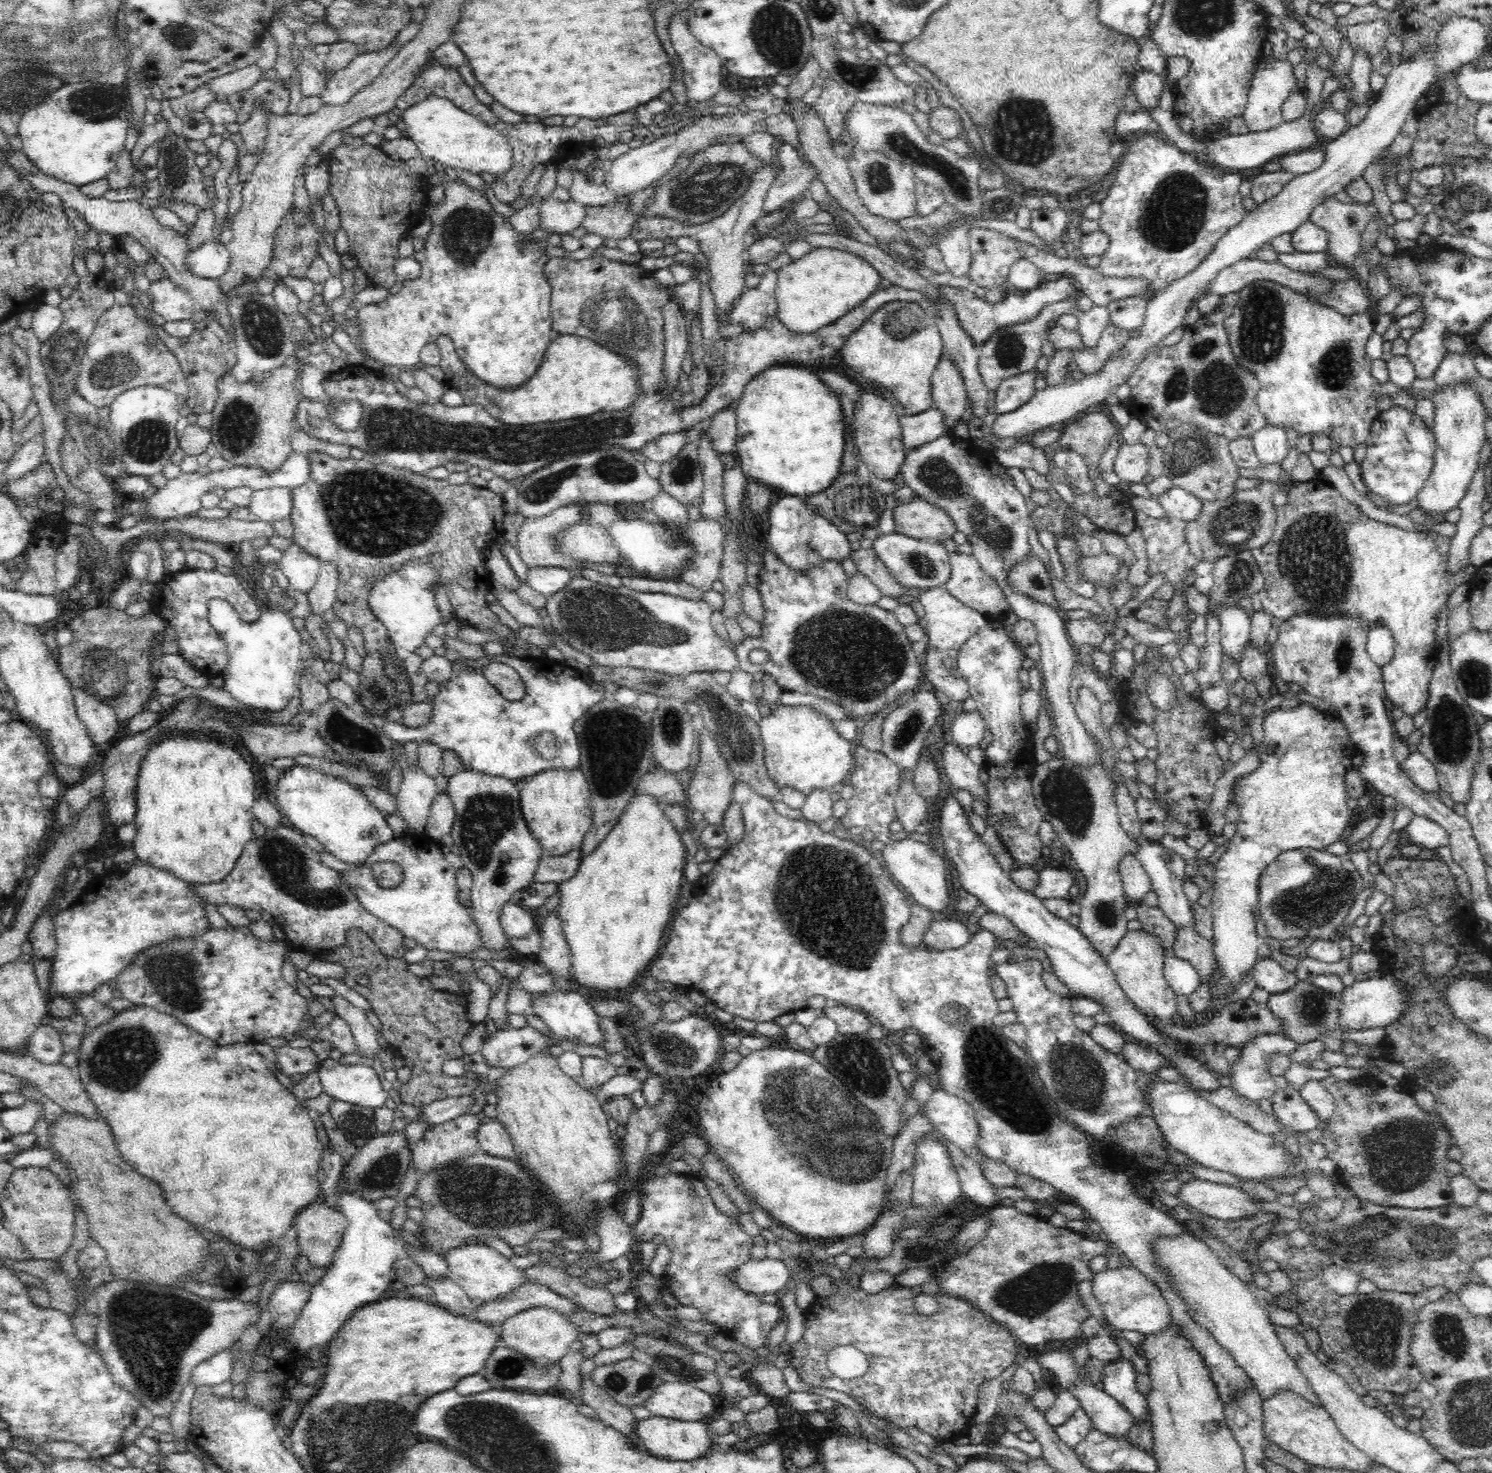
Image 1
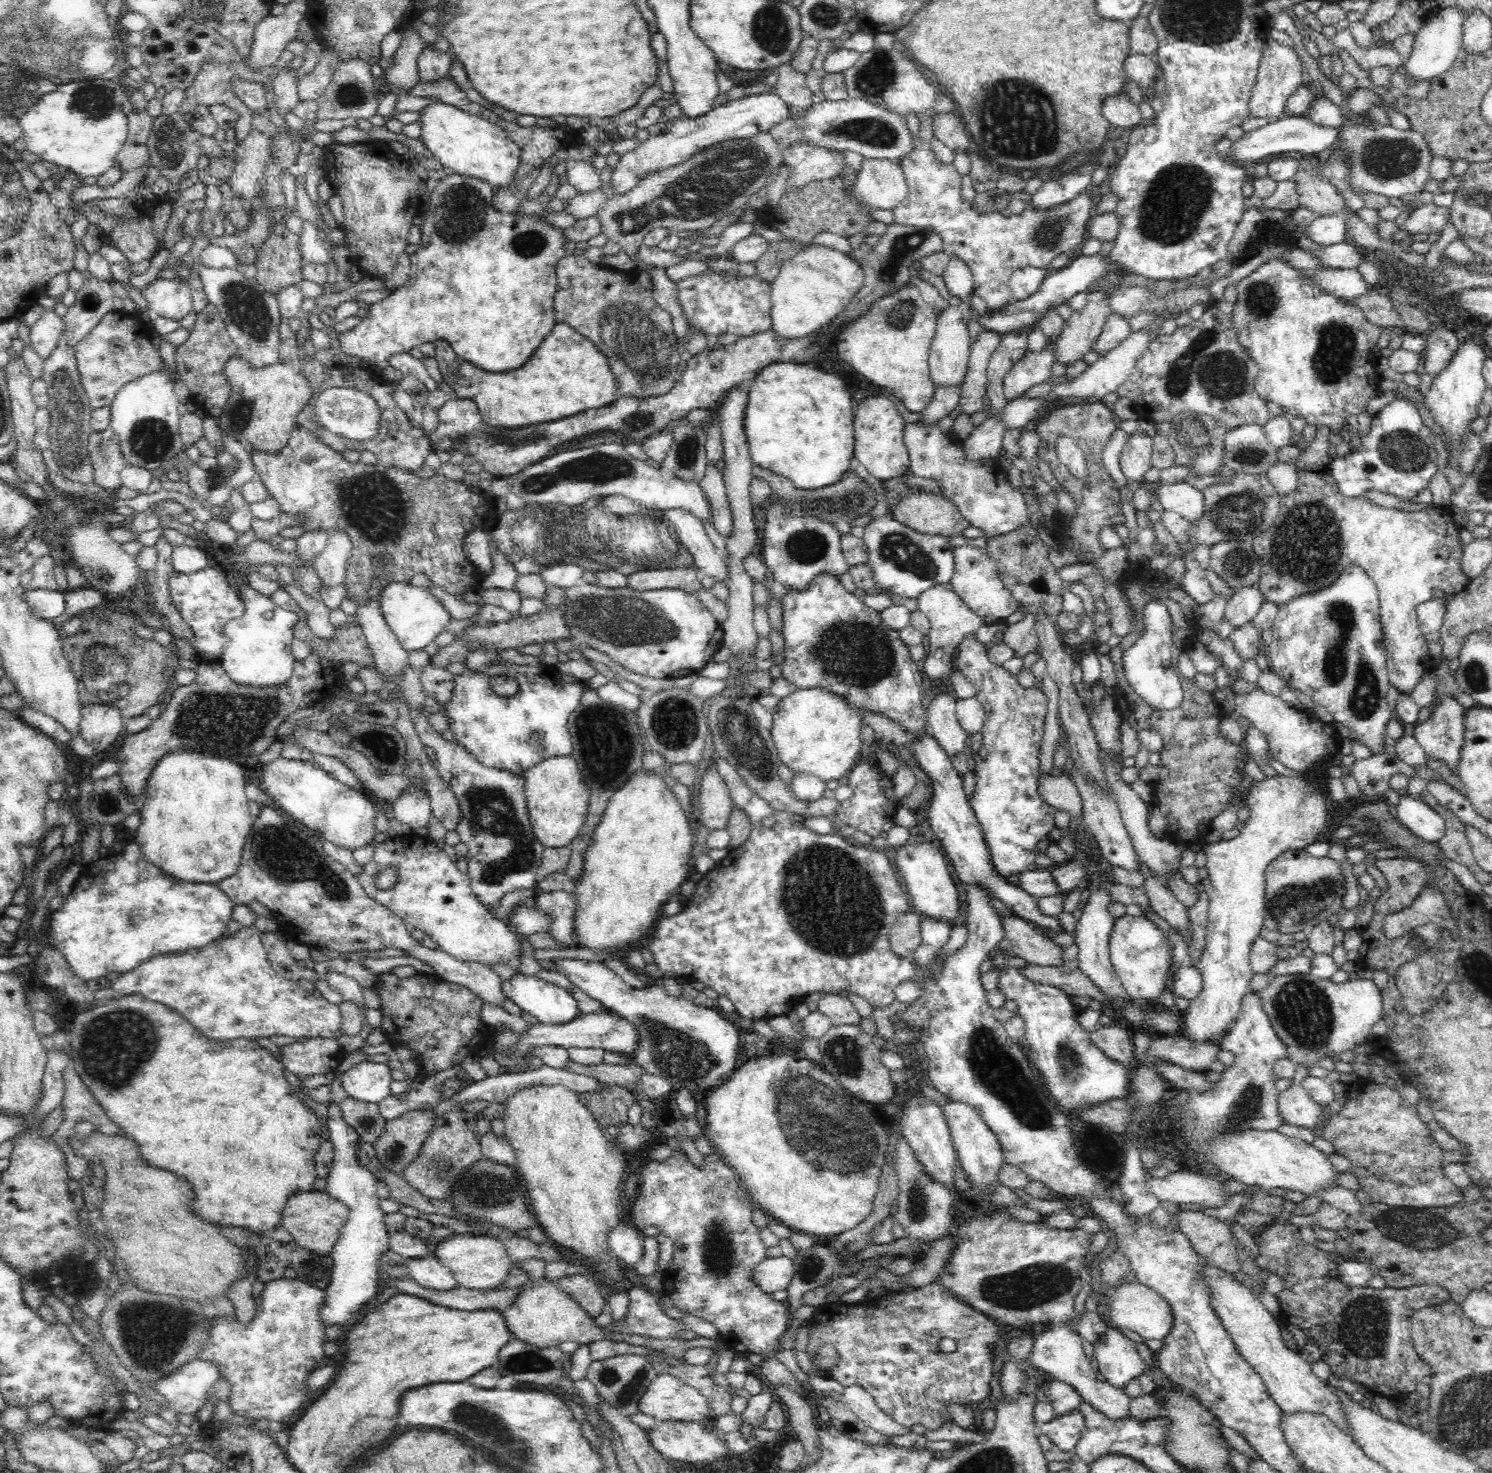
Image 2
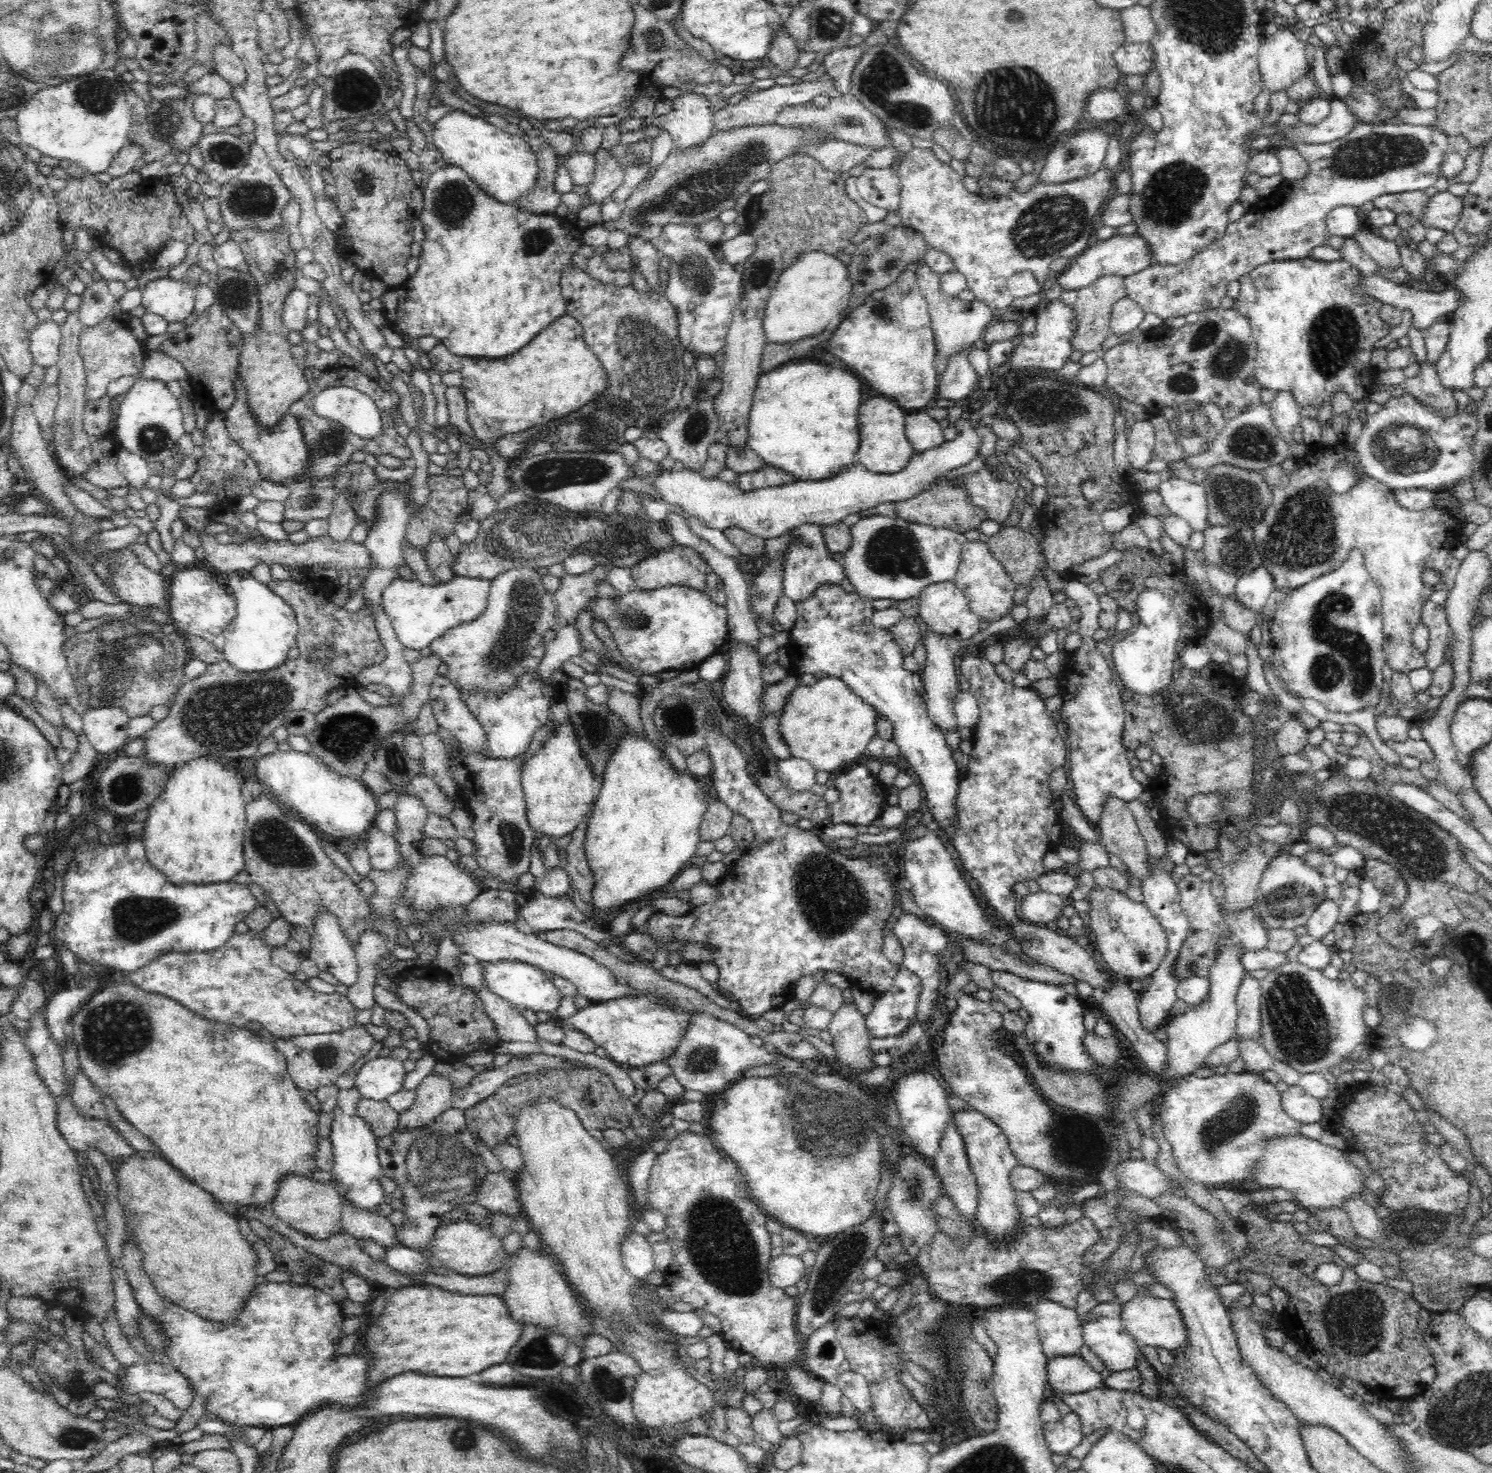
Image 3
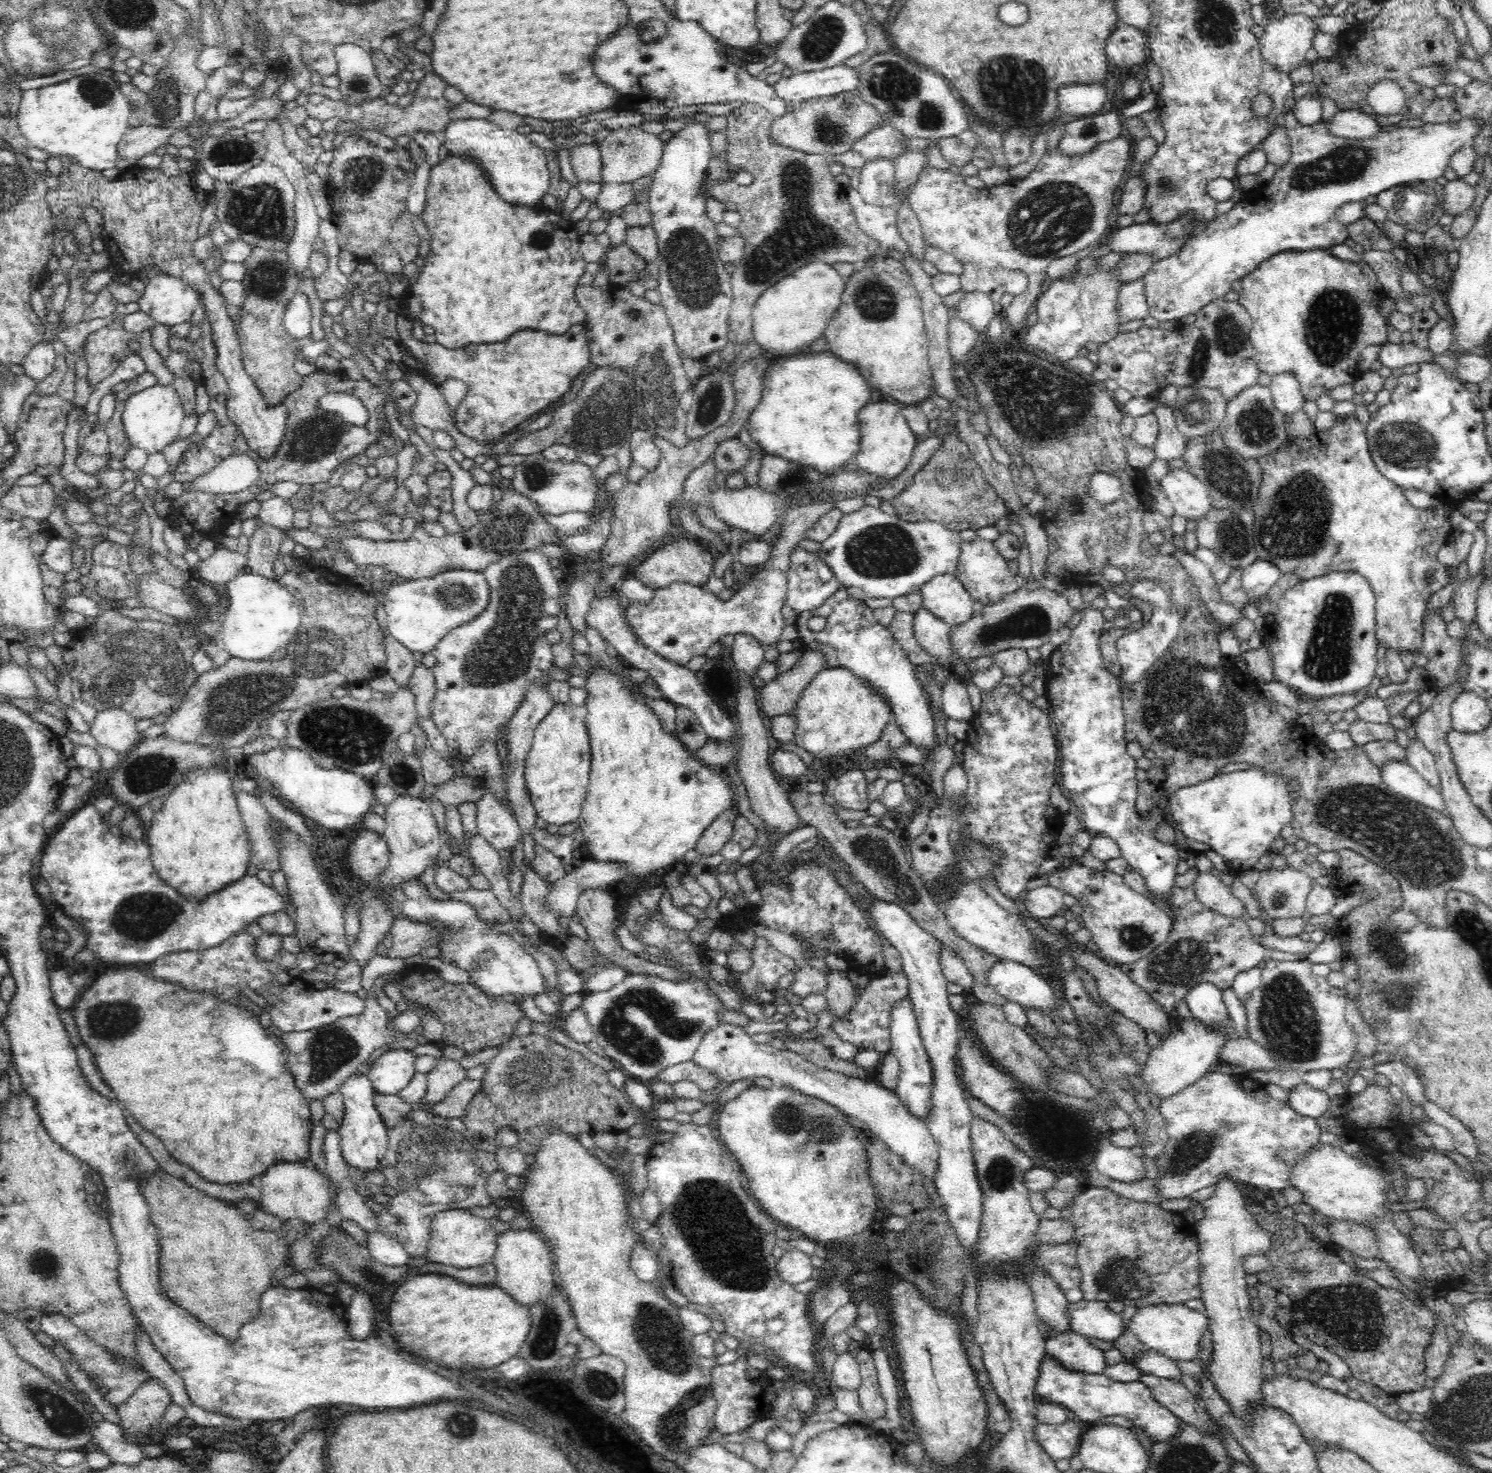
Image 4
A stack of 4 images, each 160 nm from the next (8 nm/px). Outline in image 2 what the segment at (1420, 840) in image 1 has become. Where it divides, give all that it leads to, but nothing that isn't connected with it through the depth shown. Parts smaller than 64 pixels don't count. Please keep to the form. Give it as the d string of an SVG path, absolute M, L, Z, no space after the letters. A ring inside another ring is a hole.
M1402 795L1395 810L1395 817L1418 838L1436 843L1445 833L1445 820L1425 801Z

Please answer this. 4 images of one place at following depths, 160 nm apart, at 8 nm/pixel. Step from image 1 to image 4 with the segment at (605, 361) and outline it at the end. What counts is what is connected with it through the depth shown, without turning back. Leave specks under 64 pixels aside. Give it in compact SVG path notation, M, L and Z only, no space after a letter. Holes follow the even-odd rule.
M401 315L397 320L399 343L405 346L410 354L423 362L422 378L430 384L441 385L446 378L463 380L468 385L468 391L460 400L455 411L455 427L464 436L473 438L474 441L487 443L498 436L506 436L516 430L520 422L539 416L544 408L548 408L554 400L558 400L566 390L572 386L572 381L580 372L584 372L591 362L589 344L586 340L585 324L574 324L566 334L555 335L540 330L524 329L515 332L504 342L494 344L473 344L468 347L450 349L442 344L428 343L414 338L412 335L412 319L408 315Z

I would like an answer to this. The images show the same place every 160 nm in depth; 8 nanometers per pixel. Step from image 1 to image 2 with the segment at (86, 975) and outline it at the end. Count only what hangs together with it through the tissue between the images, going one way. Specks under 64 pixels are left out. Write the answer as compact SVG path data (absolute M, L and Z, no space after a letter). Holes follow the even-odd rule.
M130 842L126 844L124 850L122 850L120 854L113 855L104 853L95 862L89 865L82 865L81 873L72 891L65 896L62 908L55 910L54 914L52 914L52 918L50 918L50 932L48 932L48 934L50 934L50 936L48 936L50 939L49 944L52 945L54 949L61 952L76 977L84 982L88 982L89 980L100 980L100 978L112 972L122 974L130 972L130 970L137 968L143 961L152 959L154 956L170 952L185 952L188 950L202 949L208 946L208 944L222 939L228 933L228 922L232 920L232 912L236 905L237 904L215 884L178 880L171 874L164 872L161 868L154 866L154 864L150 864L150 862L142 856L140 845L136 842Z

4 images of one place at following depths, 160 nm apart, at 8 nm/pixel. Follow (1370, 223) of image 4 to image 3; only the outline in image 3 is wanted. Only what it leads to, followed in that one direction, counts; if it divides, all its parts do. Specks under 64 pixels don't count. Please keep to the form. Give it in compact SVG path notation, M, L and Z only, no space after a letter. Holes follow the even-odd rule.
M1367 224L1362 225L1352 237L1360 245L1360 248L1382 268L1393 269L1401 265L1400 246L1396 245L1393 240L1380 237L1376 234L1375 229Z

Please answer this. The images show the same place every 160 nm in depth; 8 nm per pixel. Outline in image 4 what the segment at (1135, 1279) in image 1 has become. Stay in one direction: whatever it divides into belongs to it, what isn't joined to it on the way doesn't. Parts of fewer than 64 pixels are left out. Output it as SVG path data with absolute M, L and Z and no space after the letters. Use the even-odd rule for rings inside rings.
M1148 1304L1137 1308L1128 1324L1130 1331L1146 1348L1176 1360L1193 1361L1202 1352L1200 1340L1208 1332L1210 1320L1205 1311L1196 1304Z

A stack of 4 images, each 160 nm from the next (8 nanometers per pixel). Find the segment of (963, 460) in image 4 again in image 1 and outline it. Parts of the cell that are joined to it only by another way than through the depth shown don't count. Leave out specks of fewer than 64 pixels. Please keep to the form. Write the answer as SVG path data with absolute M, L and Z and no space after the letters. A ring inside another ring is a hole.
M916 495L912 496L908 504L900 504L893 509L887 525L903 536L940 543L957 532L950 516L944 512L944 507L938 507Z

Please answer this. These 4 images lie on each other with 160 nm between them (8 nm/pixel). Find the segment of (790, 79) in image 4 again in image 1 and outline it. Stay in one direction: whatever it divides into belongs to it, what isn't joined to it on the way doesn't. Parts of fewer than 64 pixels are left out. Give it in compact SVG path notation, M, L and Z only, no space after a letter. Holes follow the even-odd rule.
M736 110L734 114L728 113L718 116L718 118L713 115L704 116L696 122L684 125L679 131L667 136L660 136L649 144L639 144L638 147L631 148L628 152L617 157L610 162L610 168L606 169L604 185L614 194L620 196L644 190L646 186L664 178L680 156L684 156L684 154L695 155L702 148L708 148L708 146L718 143L718 138L722 138L722 136L748 136L752 132L765 132L764 128L766 128L769 118L771 117L767 117L760 110L748 110L748 112Z

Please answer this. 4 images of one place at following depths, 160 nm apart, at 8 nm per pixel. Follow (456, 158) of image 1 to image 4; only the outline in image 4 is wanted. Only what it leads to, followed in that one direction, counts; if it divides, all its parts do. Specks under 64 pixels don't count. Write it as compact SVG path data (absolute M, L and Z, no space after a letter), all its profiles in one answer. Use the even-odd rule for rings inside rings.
M483 119L456 120L442 132L443 144L449 154L470 157L488 175L494 190L502 200L513 205L532 207L540 205L550 188L550 173L546 152L530 141L526 130L502 128Z

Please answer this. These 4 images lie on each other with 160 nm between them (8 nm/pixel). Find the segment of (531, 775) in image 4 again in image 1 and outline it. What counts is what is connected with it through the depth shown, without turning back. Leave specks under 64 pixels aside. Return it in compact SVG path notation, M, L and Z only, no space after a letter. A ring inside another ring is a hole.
M580 769L545 770L526 778L520 790L521 811L544 854L562 856L580 848L593 819L590 797L589 785Z

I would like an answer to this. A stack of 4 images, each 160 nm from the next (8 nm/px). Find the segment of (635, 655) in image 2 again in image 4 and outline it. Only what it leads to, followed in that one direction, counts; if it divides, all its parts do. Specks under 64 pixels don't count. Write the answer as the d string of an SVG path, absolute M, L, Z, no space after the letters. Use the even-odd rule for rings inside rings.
M831 496L804 498L800 506L790 507L783 516L781 532L771 547L770 560L759 567L750 580L744 582L742 589L733 594L728 601L718 599L706 587L696 587L682 581L667 588L655 590L650 603L634 603L624 610L626 623L632 627L634 635L642 645L656 654L684 666L694 656L704 655L711 644L718 642L726 634L747 634L753 636L765 648L774 646L782 640L784 612L787 598L787 572L791 552L798 541L806 538L806 532L835 506Z

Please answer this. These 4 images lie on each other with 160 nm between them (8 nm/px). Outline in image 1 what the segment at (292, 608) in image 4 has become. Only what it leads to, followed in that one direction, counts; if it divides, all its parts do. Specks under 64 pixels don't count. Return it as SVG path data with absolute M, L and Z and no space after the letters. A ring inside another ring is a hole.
M212 600L208 603L208 621L221 634L231 654L229 663L221 672L224 689L246 707L276 712L284 708L297 691L303 653L300 633L289 613L292 612L279 606L266 608L253 623L248 623L228 601Z

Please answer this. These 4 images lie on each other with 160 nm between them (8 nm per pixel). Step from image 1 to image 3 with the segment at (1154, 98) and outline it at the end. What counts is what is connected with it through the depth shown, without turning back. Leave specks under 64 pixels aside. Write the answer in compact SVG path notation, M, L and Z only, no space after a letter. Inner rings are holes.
M1125 43L1114 52L1113 60L1121 73L1146 75L1153 65L1154 56L1149 44Z

